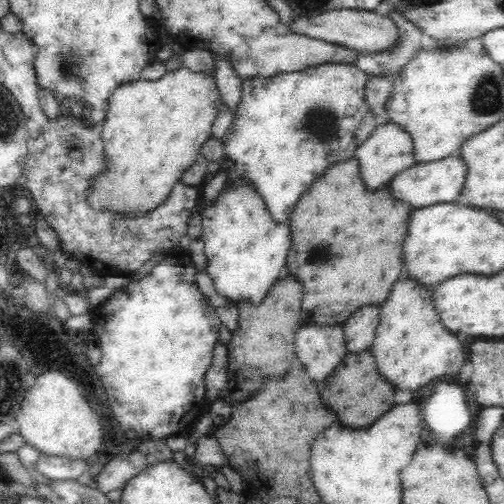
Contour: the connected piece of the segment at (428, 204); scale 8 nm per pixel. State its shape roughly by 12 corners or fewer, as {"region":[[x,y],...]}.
{"region":[[456,155],[414,164],[387,186],[411,211],[457,200],[465,168]]}

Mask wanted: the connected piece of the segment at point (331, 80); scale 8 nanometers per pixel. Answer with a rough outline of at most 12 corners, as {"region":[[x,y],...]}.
{"region":[[349,62],[243,81],[227,190],[270,221],[355,158],[368,76]]}

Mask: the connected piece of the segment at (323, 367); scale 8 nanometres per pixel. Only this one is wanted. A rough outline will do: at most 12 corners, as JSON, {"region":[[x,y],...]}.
{"region":[[301,326],[294,355],[317,387],[347,356],[341,326]]}

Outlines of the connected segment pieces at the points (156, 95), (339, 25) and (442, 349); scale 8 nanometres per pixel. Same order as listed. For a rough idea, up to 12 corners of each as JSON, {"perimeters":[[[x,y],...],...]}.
{"perimeters":[[[184,66],[117,89],[104,167],[112,221],[158,211],[212,135],[214,77]],[[332,10],[292,31],[368,55],[391,56],[400,29],[384,15]],[[402,276],[368,352],[394,393],[456,380],[464,346]]]}

